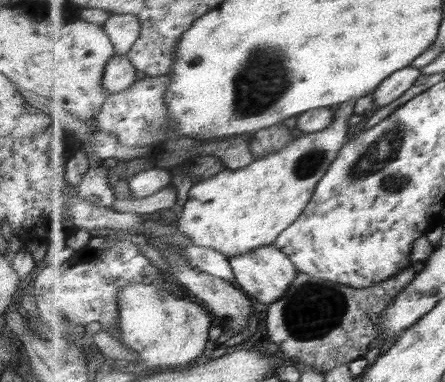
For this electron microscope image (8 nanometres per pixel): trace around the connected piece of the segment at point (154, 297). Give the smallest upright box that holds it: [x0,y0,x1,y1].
[118,284,214,366]

